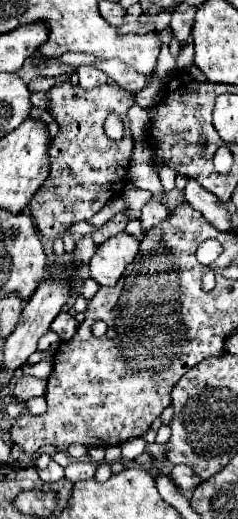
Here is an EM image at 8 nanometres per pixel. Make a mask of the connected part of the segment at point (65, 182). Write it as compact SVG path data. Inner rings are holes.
M60 83L48 91L50 113L56 117L60 125L60 133L50 141L50 177L38 189L40 197L30 201L30 215L38 231L46 239L58 239L66 229L76 223L90 219L98 213L106 203L112 201L114 191L118 197L118 185L104 181L104 177L126 177L130 167L130 157L134 149L134 139L128 127L128 109L134 103L134 95L116 85L102 85L98 89L80 89L70 83ZM108 115L118 115L124 123L122 139L108 139L104 133L104 121Z

